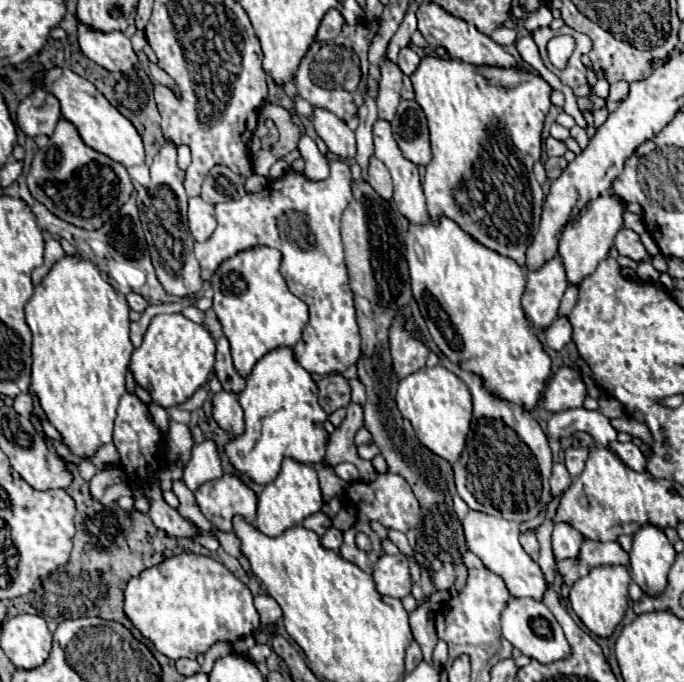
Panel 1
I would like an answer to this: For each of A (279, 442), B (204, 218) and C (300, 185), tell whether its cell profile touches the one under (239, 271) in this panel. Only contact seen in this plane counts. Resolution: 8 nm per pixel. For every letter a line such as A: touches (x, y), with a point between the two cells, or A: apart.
A: touches (266, 353)
B: apart
C: touches (282, 277)

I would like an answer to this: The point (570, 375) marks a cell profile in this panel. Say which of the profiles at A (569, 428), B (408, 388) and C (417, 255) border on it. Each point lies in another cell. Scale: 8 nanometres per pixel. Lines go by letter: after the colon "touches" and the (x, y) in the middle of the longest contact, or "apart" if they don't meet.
A: touches (567, 409)
B: apart
C: touches (545, 387)

